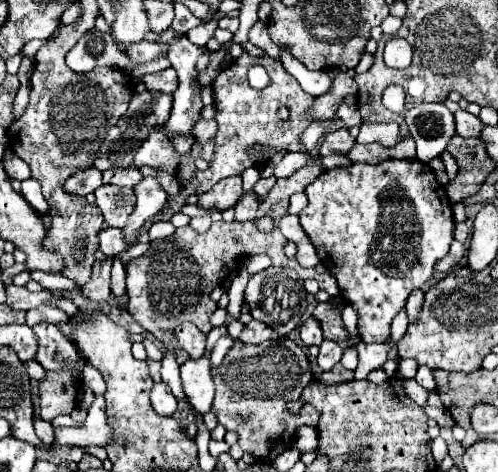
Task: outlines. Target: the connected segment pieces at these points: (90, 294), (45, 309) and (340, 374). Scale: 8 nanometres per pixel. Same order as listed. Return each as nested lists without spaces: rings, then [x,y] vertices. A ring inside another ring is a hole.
[[[106,258],[102,262],[94,262],[92,266],[92,278],[90,282],[82,288],[82,294],[90,300],[98,300],[98,302],[106,302],[112,298],[110,292],[110,270],[112,270],[112,260],[114,258]]]
[[[42,304],[42,306],[34,308],[34,310],[28,310],[26,324],[30,328],[34,328],[36,324],[42,324],[42,322],[50,322],[50,324],[60,326],[60,324],[68,322],[68,314],[62,312],[62,310],[58,310],[58,308],[54,308],[54,306],[48,306],[48,304]]]
[[[336,364],[332,370],[322,372],[324,384],[340,384],[340,382],[348,382],[348,380],[354,380],[354,372],[346,370],[342,364]]]

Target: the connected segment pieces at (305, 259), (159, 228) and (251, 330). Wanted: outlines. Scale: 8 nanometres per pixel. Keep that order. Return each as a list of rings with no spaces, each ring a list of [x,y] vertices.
[[[308,238],[298,242],[298,256],[296,256],[296,260],[298,260],[298,264],[302,268],[314,268],[316,262],[320,262],[320,258],[318,258],[312,242],[308,242]]]
[[[154,222],[148,236],[150,240],[156,240],[156,238],[168,238],[172,232],[174,232],[174,226],[170,222]]]
[[[250,320],[244,326],[244,330],[240,332],[240,340],[246,344],[260,344],[260,342],[270,340],[270,338],[272,338],[272,328],[260,320]]]

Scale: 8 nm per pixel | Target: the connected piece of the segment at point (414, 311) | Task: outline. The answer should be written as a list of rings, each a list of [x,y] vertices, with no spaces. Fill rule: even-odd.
[[[416,289],[410,294],[410,298],[406,302],[406,314],[408,314],[408,322],[410,324],[420,318],[422,306],[424,306],[424,292],[421,289]]]

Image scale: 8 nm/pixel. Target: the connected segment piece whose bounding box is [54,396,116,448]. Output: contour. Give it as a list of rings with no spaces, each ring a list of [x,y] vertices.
[[[96,396],[94,404],[90,406],[88,418],[84,426],[78,428],[58,428],[56,432],[56,444],[60,446],[112,446],[116,442],[116,434],[110,428],[104,412],[104,398]]]

